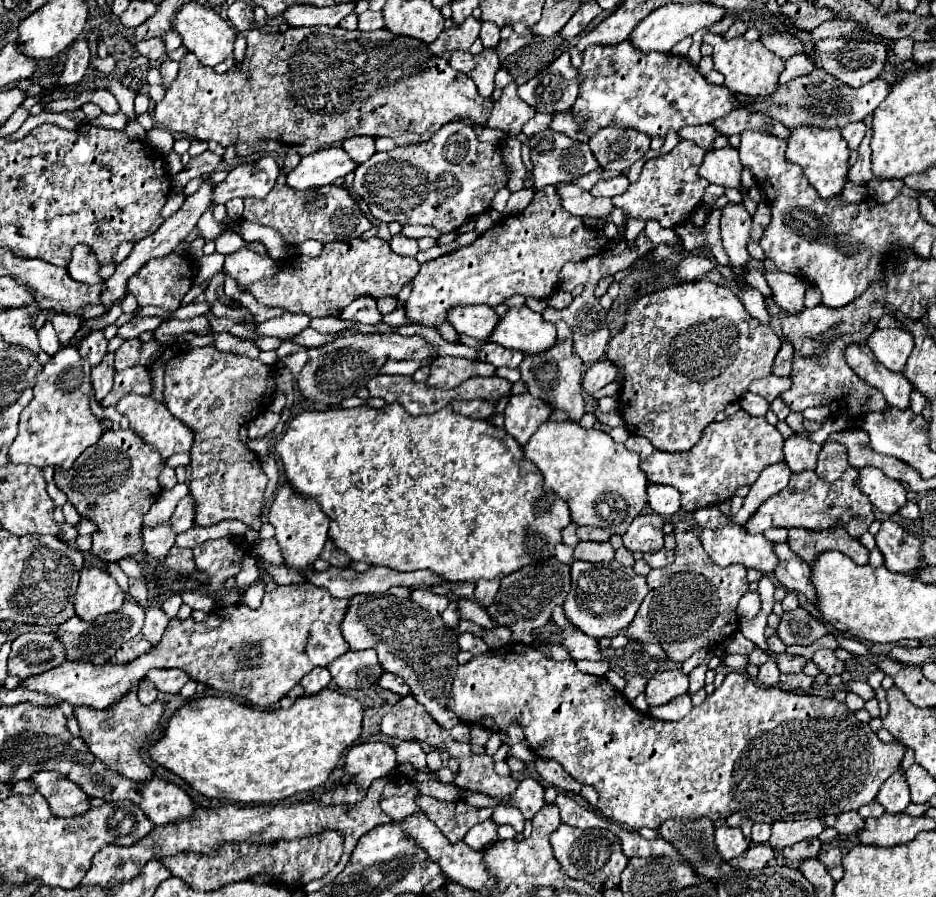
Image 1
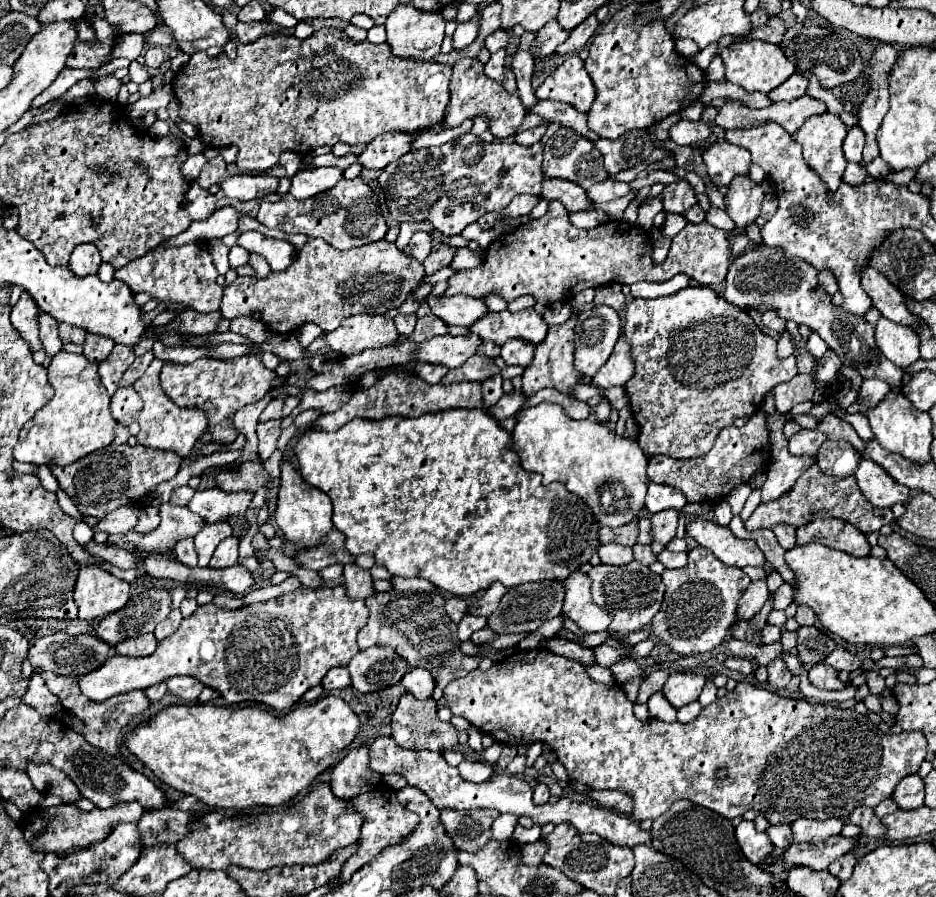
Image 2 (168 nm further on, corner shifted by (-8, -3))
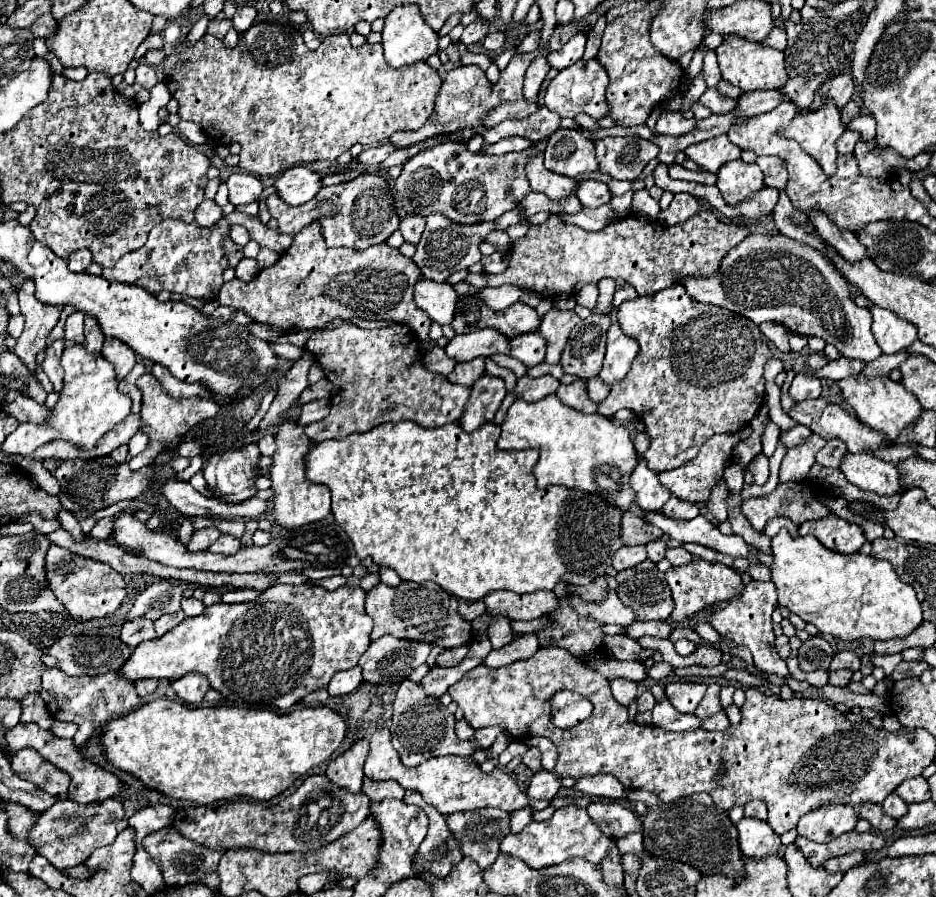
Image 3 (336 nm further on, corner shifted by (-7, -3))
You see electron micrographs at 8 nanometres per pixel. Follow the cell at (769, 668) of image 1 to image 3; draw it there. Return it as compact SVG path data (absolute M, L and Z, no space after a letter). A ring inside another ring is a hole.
M751 581L749 585L745 585L743 593L733 599L729 605L725 605L723 609L715 611L709 617L709 623L719 631L721 637L729 637L733 643L737 645L747 645L747 649L753 655L755 667L765 671L765 673L773 673L779 675L783 679L789 679L789 669L787 663L779 657L779 653L775 651L775 635L773 635L773 621L771 621L771 613L773 609L777 609L777 593L775 593L775 585L771 581Z

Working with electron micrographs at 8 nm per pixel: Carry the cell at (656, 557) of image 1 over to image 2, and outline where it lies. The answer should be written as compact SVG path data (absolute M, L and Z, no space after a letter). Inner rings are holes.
M664 549L664 551L658 555L658 561L664 563L664 567L668 567L668 569L676 569L676 567L684 567L684 565L686 565L688 555L686 555L686 553L672 553L672 551Z

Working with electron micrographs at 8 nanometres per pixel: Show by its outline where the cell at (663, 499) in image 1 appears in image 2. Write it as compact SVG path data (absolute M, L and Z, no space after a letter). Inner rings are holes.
M652 481L648 483L644 507L650 513L658 513L664 509L682 509L684 505L686 505L686 497L680 493L680 489L674 489L668 485L658 485Z

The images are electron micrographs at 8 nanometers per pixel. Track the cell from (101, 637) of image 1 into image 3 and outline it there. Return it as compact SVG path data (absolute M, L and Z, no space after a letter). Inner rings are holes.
M157 581L135 597L125 621L135 621L139 617L157 621L165 613L175 613L181 609L181 593L183 589L177 583Z

